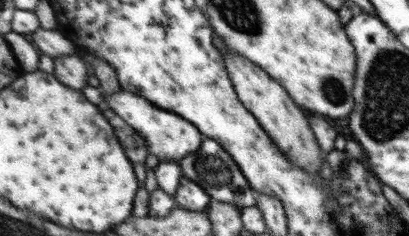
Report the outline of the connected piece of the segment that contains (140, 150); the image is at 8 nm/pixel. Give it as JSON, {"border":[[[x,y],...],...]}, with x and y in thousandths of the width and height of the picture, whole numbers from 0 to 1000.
{"border":[[[259,462],[254,487],[269,513],[269,530],[279,538],[279,564],[284,564],[284,581],[289,581],[303,648],[313,657],[313,674],[328,682],[328,691],[352,691],[357,665],[362,665],[362,614],[347,589],[347,572],[333,547],[313,538],[279,470]]]}

